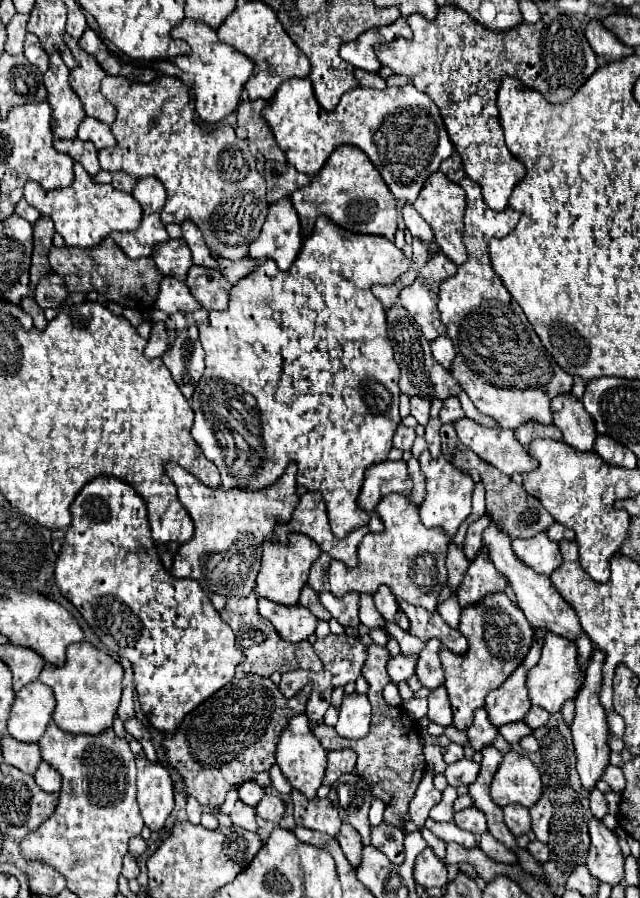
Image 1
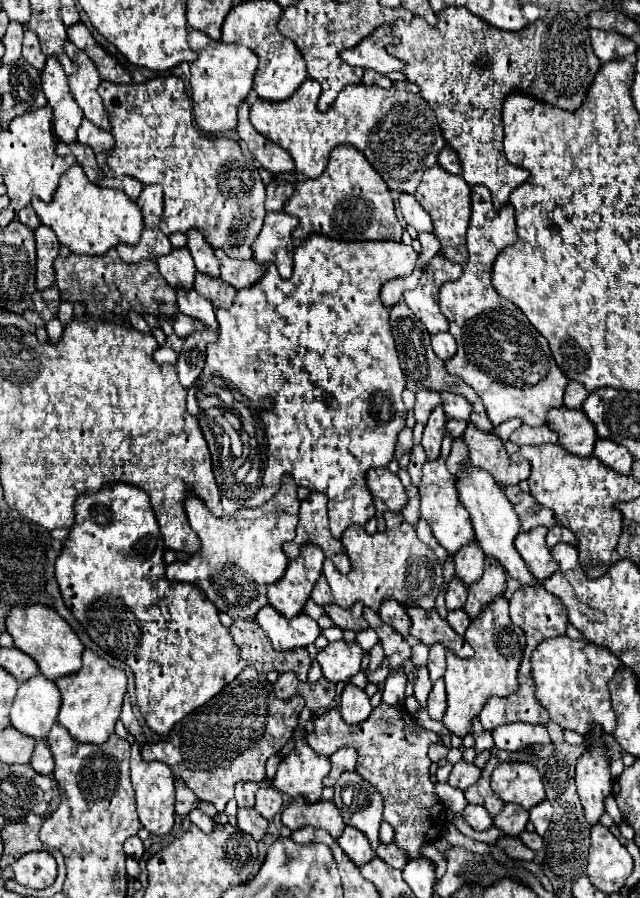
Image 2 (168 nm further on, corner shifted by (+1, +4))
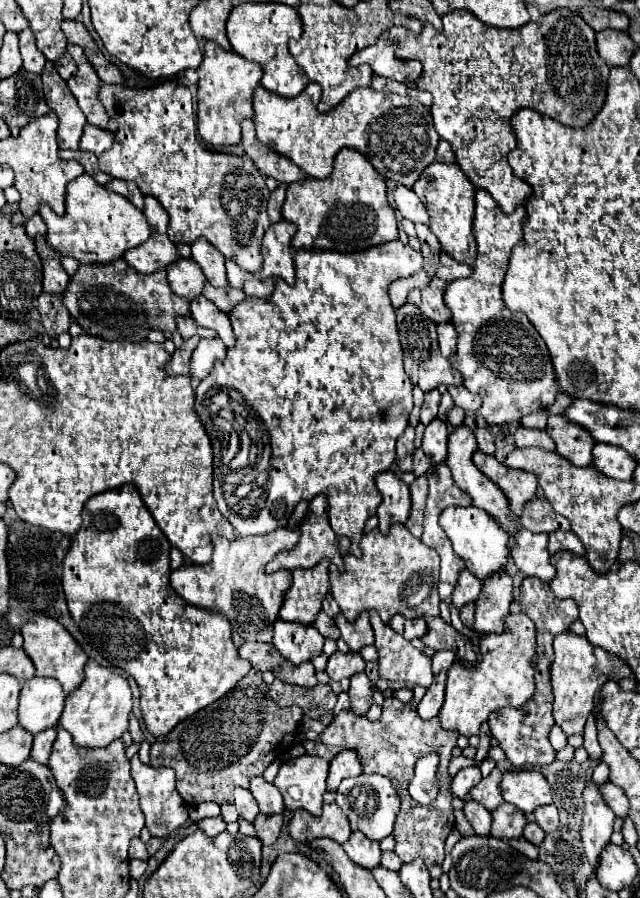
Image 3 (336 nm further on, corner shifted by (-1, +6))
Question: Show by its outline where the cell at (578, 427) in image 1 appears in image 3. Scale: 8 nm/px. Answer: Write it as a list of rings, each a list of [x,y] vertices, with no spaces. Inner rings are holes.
[[[550,414],[546,432],[556,442],[558,454],[562,454],[566,460],[570,460],[576,466],[592,464],[594,440],[588,434],[588,430],[566,420],[562,414]]]

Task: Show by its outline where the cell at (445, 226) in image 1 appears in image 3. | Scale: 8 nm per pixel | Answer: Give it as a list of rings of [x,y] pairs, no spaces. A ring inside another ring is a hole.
[[[432,162],[432,166],[428,166],[424,174],[420,174],[420,180],[412,188],[424,202],[430,214],[430,230],[440,240],[444,252],[448,252],[456,262],[472,266],[476,258],[476,240],[472,234],[476,186],[466,178],[466,174],[460,170],[458,164]]]

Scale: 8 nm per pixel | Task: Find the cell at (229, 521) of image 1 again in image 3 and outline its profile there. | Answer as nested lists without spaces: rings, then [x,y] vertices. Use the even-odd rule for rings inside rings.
[[[300,526],[276,528],[270,534],[248,536],[248,538],[222,538],[214,536],[214,554],[208,564],[180,566],[170,574],[170,586],[188,604],[202,608],[216,608],[228,616],[230,624],[238,630],[244,640],[250,642],[270,642],[272,622],[278,618],[284,594],[292,582],[288,570],[276,570],[266,574],[266,564],[276,556],[276,552],[294,548],[300,540]]]

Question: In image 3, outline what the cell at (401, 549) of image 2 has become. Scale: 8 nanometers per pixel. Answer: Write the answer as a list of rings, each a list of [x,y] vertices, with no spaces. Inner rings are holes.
[[[394,524],[386,536],[378,530],[366,532],[362,536],[360,558],[350,554],[350,540],[340,538],[340,554],[344,560],[344,572],[330,564],[330,592],[350,622],[356,620],[362,610],[376,610],[386,624],[394,614],[404,614],[408,618],[440,614],[440,596],[436,590],[440,558],[436,550],[414,538],[404,524]]]

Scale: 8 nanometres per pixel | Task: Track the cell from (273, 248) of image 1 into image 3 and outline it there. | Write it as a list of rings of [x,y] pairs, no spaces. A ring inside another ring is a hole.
[[[280,220],[270,224],[262,240],[262,256],[264,264],[260,270],[262,278],[280,276],[288,284],[294,282],[294,260],[292,260],[292,246],[290,240],[296,234],[296,226],[288,220]]]

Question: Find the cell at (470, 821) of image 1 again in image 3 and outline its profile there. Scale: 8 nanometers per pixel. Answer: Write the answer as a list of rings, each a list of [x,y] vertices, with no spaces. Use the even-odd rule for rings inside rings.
[[[468,800],[464,806],[464,814],[476,834],[490,834],[490,812],[484,806],[474,800]]]

